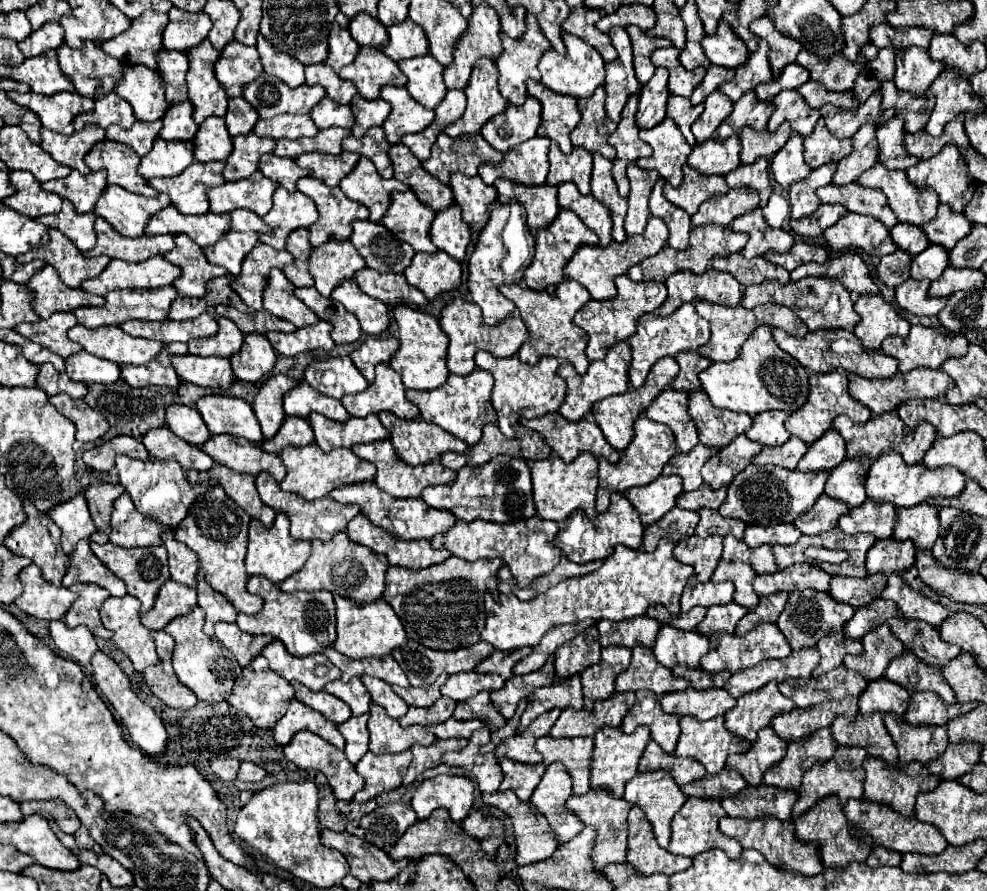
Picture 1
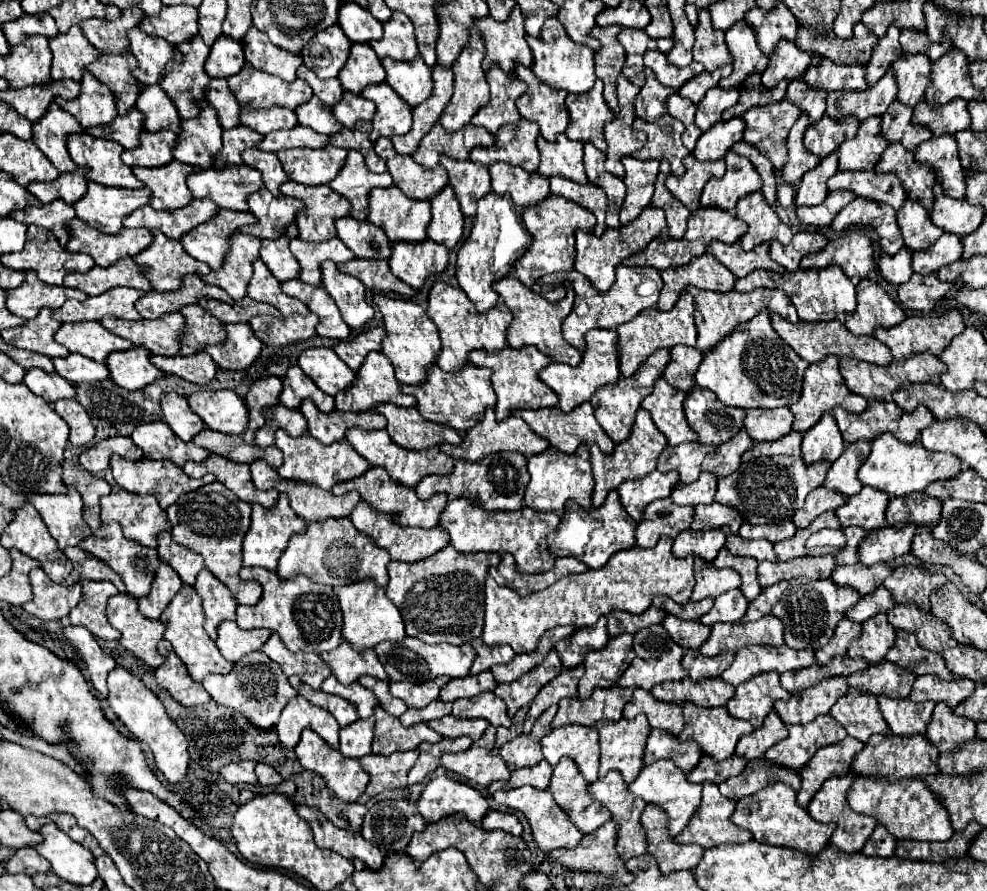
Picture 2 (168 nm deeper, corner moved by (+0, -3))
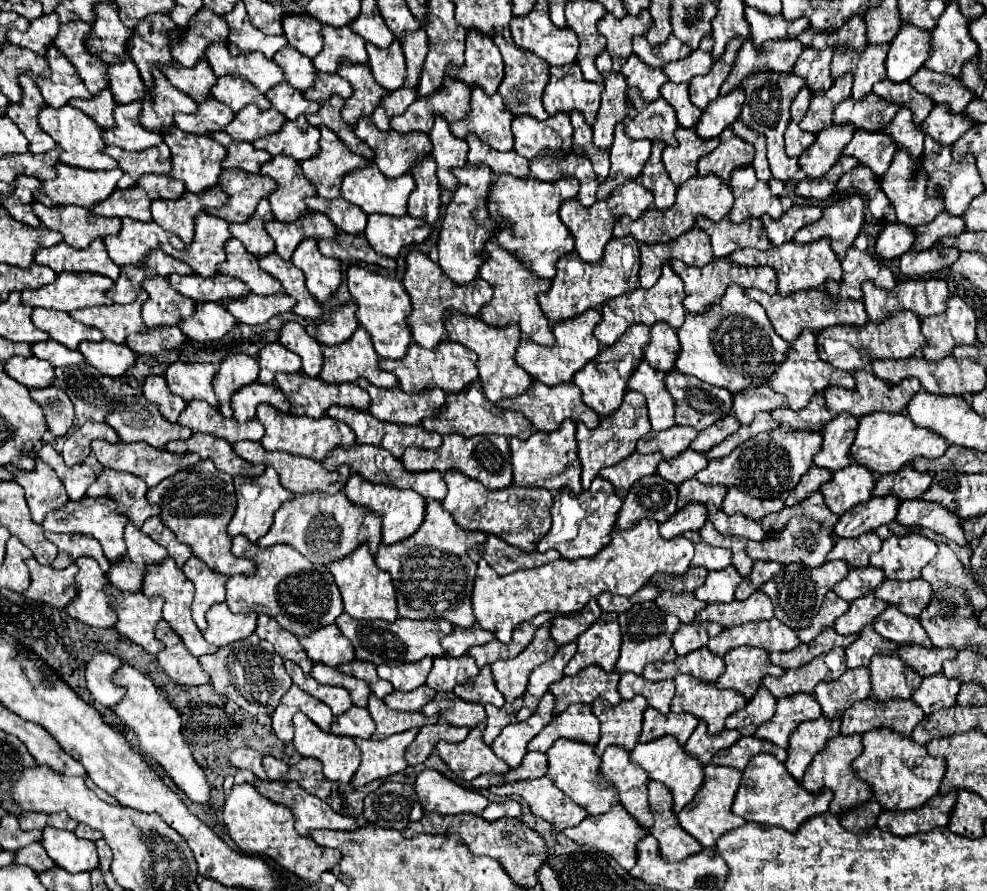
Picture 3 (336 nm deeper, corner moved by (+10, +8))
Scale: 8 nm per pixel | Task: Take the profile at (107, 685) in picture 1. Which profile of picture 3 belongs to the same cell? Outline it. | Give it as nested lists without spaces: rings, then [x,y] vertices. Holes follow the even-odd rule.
[[[121,666],[113,674],[113,684],[123,686],[127,692],[119,704],[115,704],[111,710],[117,714],[117,718],[135,732],[141,744],[141,752],[151,758],[155,764],[159,764],[165,774],[187,794],[193,802],[207,802],[209,800],[209,784],[205,778],[205,772],[191,756],[191,750],[187,742],[181,736],[181,718],[177,710],[157,692],[155,684],[141,674],[133,666]]]

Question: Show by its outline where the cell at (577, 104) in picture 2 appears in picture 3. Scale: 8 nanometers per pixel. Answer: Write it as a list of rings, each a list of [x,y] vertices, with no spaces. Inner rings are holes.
[[[569,64],[563,68],[551,66],[551,78],[543,92],[545,110],[555,116],[557,112],[581,112],[585,120],[593,126],[593,120],[599,110],[603,84],[587,82],[579,64]]]

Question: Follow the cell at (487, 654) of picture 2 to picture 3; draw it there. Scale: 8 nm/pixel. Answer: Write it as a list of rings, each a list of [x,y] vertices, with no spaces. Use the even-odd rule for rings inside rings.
[[[473,624],[471,628],[459,628],[459,626],[455,626],[455,632],[449,634],[449,636],[445,636],[441,640],[441,646],[447,650],[449,656],[459,658],[459,656],[465,656],[469,648],[489,644],[491,640],[495,640],[493,632],[481,630],[479,624]]]

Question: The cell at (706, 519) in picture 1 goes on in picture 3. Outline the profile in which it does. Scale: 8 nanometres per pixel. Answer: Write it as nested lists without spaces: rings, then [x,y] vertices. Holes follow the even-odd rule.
[[[687,480],[683,484],[679,484],[679,502],[677,508],[685,508],[691,502],[713,502],[717,508],[723,508],[723,498],[725,498],[727,488],[725,486],[705,486],[699,484],[699,480]]]

